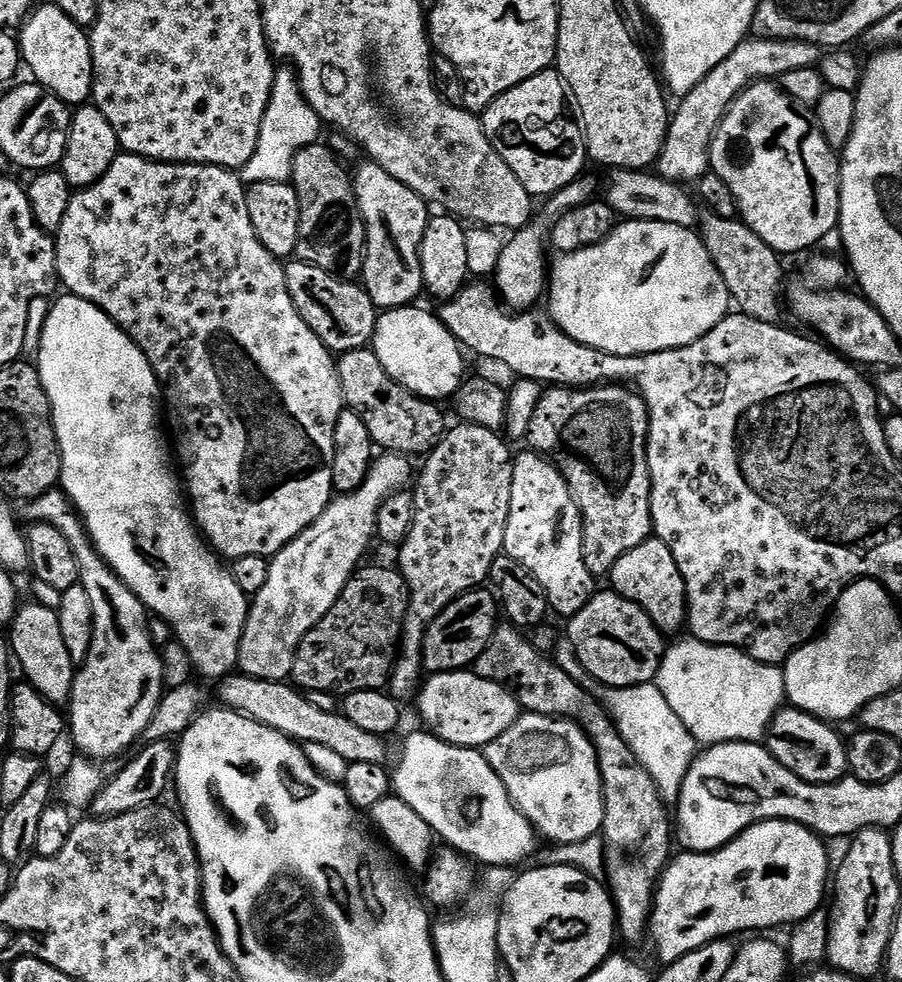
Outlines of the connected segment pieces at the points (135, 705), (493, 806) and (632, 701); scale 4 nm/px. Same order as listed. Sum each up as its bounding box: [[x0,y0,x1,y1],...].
[[26,490,166,762],[391,730,538,868],[586,679,698,805]]

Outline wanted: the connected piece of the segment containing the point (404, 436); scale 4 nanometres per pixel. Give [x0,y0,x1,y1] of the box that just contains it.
[338,346,446,458]

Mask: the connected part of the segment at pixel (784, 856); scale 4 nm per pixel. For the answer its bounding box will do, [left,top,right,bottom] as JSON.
[647,820,830,965]

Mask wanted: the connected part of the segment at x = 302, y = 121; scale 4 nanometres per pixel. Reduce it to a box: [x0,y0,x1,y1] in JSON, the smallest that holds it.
[239,66,321,185]

